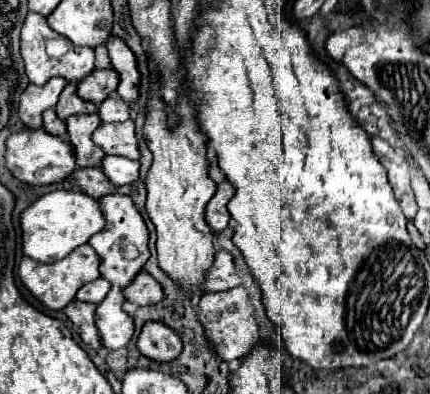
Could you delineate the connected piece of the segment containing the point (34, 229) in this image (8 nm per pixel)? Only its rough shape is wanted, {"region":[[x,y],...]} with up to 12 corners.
{"region":[[52,191],[20,219],[22,251],[54,263],[102,231],[98,201]]}

